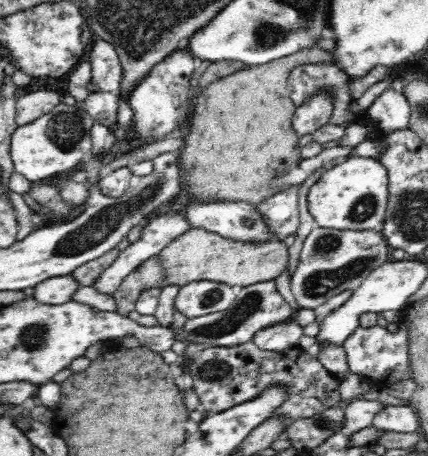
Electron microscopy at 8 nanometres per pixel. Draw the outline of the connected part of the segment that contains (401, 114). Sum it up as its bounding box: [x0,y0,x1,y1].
[365,90,410,133]

